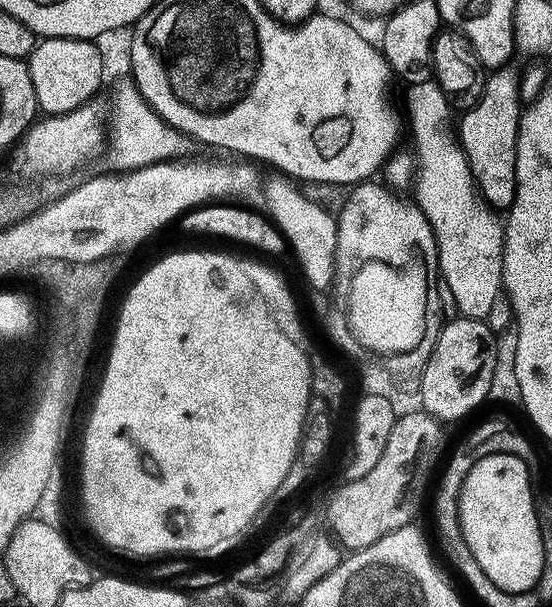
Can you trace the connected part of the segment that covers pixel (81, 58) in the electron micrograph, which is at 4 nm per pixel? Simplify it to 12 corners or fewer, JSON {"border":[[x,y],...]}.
{"border":[[46,37],[27,58],[48,116],[90,102],[107,62],[92,40]]}

